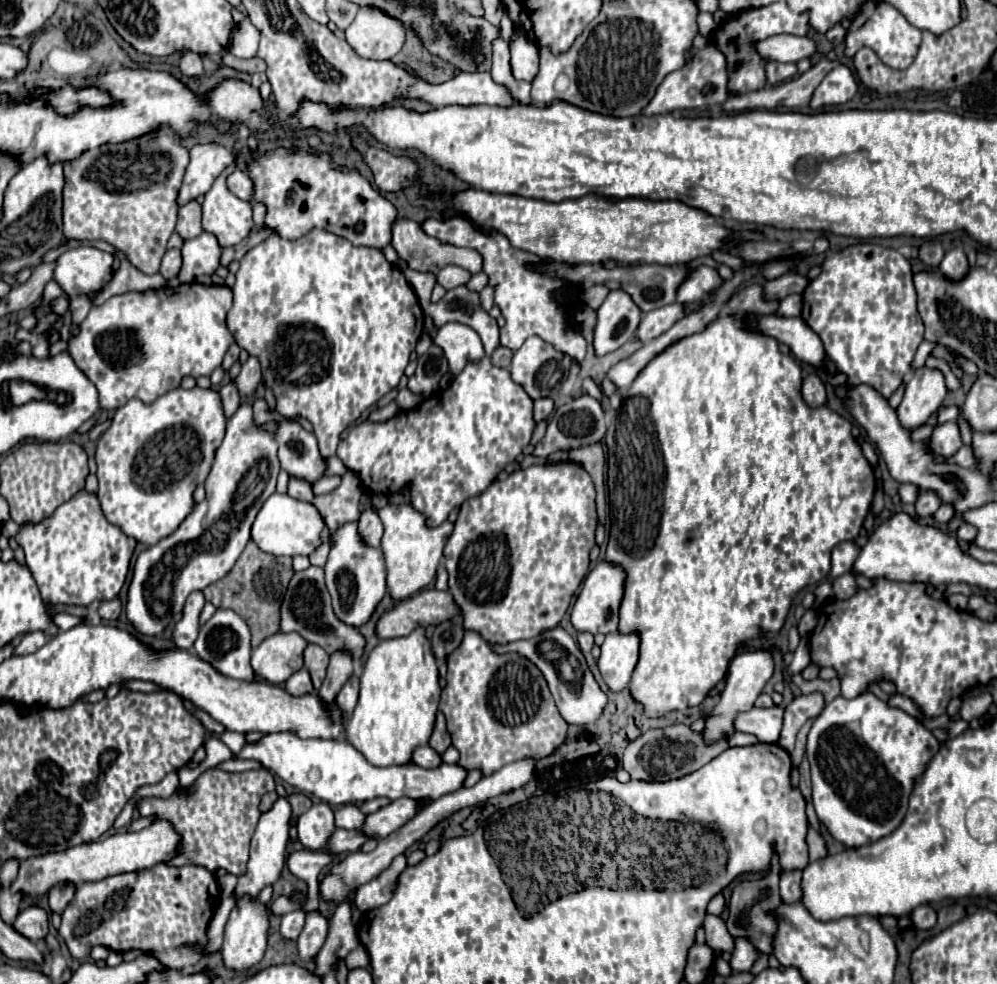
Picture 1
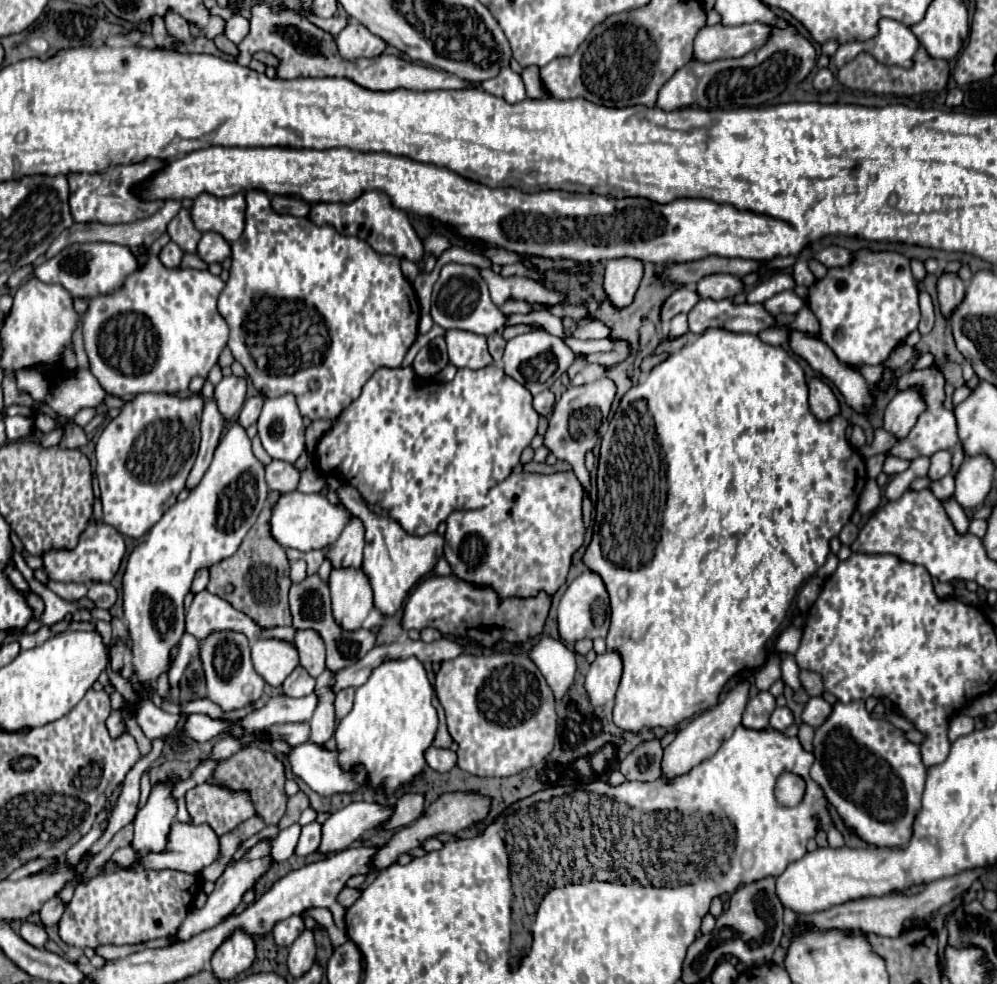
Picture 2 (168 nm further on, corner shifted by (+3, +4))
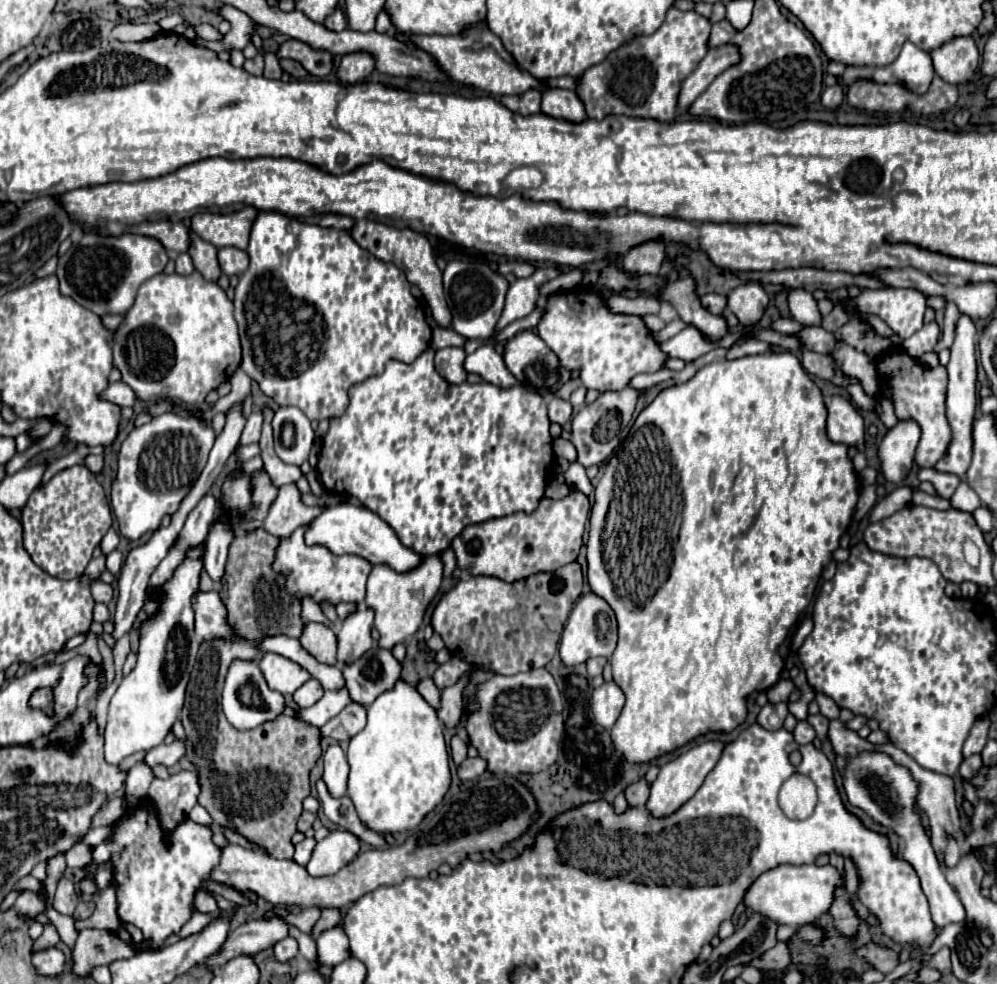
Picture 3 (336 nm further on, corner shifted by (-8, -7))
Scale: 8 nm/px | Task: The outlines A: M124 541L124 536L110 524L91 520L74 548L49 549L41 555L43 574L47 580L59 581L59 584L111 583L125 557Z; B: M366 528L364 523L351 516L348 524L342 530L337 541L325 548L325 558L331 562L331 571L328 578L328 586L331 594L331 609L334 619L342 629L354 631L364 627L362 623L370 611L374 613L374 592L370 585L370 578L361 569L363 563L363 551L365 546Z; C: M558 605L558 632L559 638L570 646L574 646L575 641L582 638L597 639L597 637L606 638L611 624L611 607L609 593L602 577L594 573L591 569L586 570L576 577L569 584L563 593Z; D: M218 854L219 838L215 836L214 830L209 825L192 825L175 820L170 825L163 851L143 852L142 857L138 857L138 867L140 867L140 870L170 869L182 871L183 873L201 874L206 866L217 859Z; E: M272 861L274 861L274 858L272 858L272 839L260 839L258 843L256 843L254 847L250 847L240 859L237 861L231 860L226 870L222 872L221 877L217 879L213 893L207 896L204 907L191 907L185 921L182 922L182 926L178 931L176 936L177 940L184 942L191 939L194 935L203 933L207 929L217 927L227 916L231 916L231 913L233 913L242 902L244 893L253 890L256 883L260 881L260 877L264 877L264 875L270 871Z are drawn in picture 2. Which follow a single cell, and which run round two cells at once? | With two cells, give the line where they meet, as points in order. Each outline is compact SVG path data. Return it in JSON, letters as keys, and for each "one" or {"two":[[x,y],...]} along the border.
{"A":"one","B":{"two":[[331,566],[353,566],[360,568]]},"C":"one","D":"one","E":"one"}

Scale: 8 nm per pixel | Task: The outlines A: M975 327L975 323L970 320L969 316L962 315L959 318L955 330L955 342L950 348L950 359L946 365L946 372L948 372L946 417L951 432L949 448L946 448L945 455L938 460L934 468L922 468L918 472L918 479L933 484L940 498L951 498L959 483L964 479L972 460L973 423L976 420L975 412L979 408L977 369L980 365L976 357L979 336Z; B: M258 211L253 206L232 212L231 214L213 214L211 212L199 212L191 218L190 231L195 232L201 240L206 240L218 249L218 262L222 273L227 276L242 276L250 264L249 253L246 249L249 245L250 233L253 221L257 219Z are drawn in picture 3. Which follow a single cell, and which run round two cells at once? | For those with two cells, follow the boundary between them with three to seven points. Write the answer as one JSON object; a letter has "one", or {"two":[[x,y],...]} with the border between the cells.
{"A":{"two":[[934,469],[955,473],[961,479]]},"B":{"two":[[218,249],[223,246],[233,246],[245,250]]}}

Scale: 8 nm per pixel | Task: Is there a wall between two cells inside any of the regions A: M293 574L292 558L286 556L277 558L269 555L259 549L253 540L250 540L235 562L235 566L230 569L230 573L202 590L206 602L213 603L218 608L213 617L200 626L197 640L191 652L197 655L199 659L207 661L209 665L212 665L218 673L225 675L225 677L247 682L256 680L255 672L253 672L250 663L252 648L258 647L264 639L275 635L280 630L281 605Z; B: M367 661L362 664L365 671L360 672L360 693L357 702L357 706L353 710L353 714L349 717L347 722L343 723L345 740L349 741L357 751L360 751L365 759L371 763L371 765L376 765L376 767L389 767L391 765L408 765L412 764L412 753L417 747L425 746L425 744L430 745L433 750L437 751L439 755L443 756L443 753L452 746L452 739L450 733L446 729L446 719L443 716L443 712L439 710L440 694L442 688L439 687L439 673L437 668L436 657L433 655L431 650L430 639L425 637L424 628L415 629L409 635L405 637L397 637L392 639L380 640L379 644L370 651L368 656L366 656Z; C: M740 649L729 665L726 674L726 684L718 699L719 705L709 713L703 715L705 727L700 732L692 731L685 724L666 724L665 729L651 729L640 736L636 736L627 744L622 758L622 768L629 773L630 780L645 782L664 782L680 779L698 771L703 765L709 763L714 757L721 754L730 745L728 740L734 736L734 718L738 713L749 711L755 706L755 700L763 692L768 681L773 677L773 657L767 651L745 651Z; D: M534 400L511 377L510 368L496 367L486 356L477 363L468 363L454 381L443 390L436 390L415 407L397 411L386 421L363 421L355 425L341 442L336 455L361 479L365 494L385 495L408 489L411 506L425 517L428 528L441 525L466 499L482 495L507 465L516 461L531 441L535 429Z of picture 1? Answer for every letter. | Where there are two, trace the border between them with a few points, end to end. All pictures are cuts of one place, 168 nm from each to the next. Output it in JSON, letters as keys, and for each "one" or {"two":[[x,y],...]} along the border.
{"A":{"two":[[218,608],[231,608],[244,621],[251,636],[249,642],[252,647]]},"B":{"two":[[439,711],[435,714],[435,722],[428,743]]},"C":{"two":[[700,732],[701,738],[706,744],[713,744],[722,739],[727,740]]},"D":"one"}

